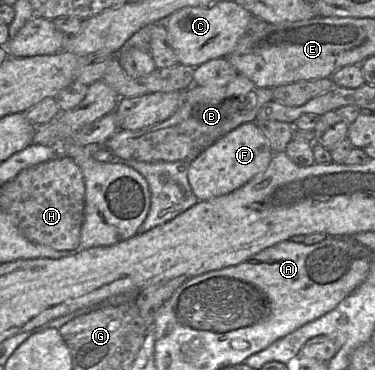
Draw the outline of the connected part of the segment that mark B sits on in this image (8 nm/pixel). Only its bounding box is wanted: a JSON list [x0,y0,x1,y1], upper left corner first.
[102,74,273,163]

